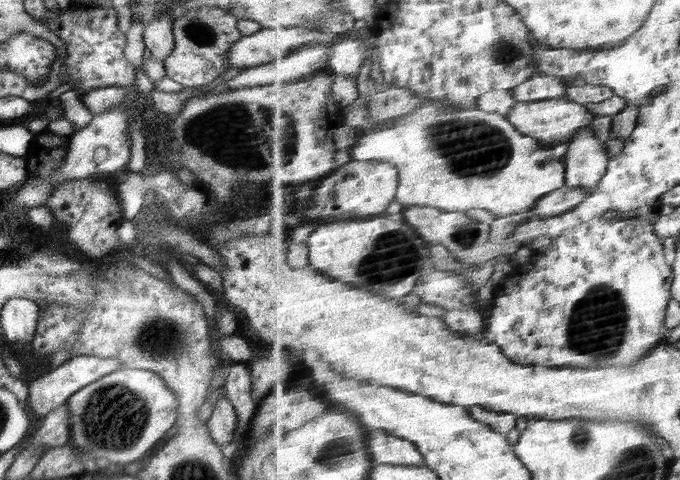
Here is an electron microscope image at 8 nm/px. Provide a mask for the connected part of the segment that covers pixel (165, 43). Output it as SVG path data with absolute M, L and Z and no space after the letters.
M156 15L145 24L142 32L144 46L146 46L146 50L149 50L148 55L158 62L159 60L164 62L166 55L170 54L174 47L172 28L172 17L168 17L168 15Z

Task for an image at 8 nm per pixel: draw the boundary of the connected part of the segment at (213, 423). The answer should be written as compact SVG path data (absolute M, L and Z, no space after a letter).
M226 395L216 399L212 416L206 421L212 440L227 450L236 439L236 410Z

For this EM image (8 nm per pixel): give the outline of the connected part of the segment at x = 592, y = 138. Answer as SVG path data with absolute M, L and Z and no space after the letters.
M592 125L571 140L567 160L567 186L594 192L608 173L611 162Z

